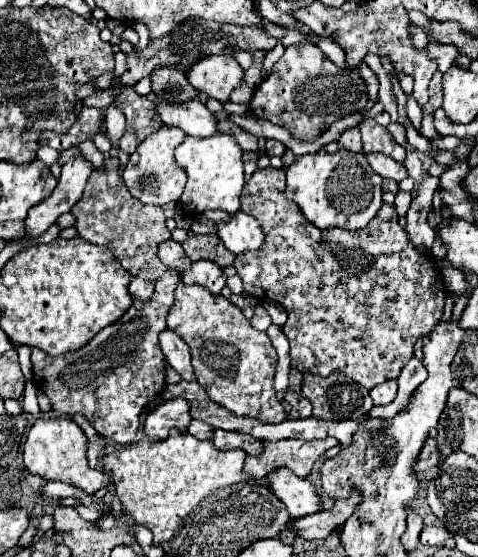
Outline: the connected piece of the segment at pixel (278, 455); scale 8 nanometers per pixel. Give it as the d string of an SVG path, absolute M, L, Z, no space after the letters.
M323 438L323 440L277 440L277 442L263 442L263 450L259 456L247 456L245 472L255 480L261 480L265 486L265 474L277 466L291 468L297 476L307 476L311 472L313 462L323 456L323 452L331 446L337 446L337 438Z

